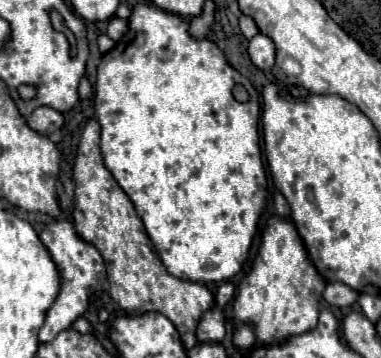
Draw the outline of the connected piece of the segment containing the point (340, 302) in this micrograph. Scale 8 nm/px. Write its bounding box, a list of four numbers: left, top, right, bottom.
[322,282,358,308]

